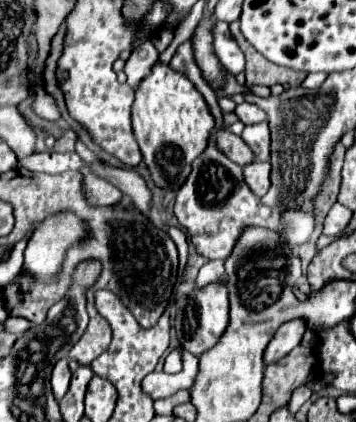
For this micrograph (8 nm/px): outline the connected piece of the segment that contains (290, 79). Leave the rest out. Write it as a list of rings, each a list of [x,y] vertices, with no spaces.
[[[231,22],[229,24],[229,30],[233,34],[233,38],[237,40],[239,48],[243,50],[245,54],[245,60],[247,60],[247,66],[245,66],[245,72],[247,72],[247,86],[251,84],[265,84],[265,86],[271,86],[271,84],[285,84],[285,86],[299,86],[303,82],[303,78],[307,76],[305,72],[293,72],[293,70],[287,70],[287,68],[281,68],[281,66],[273,66],[269,60],[265,60],[241,34],[239,30],[239,22]]]

